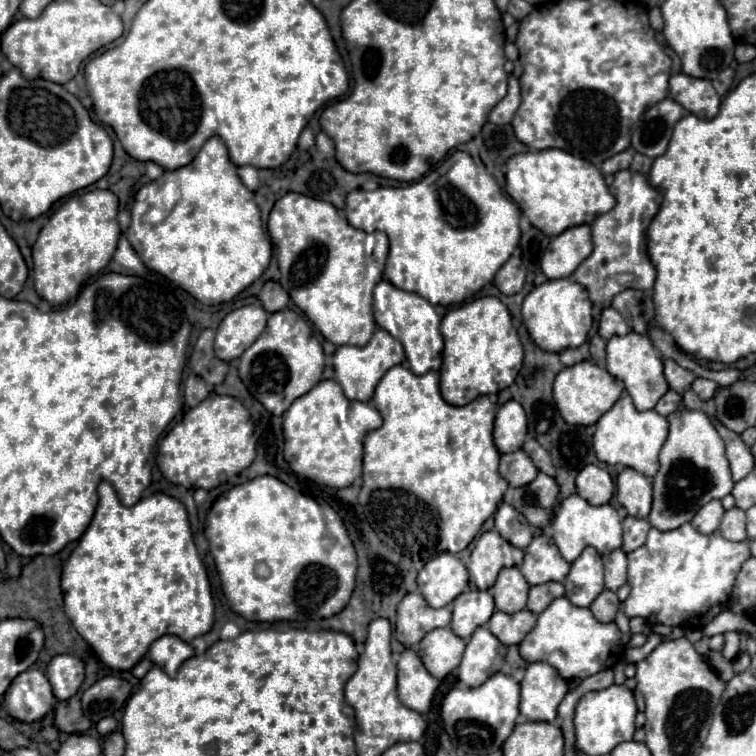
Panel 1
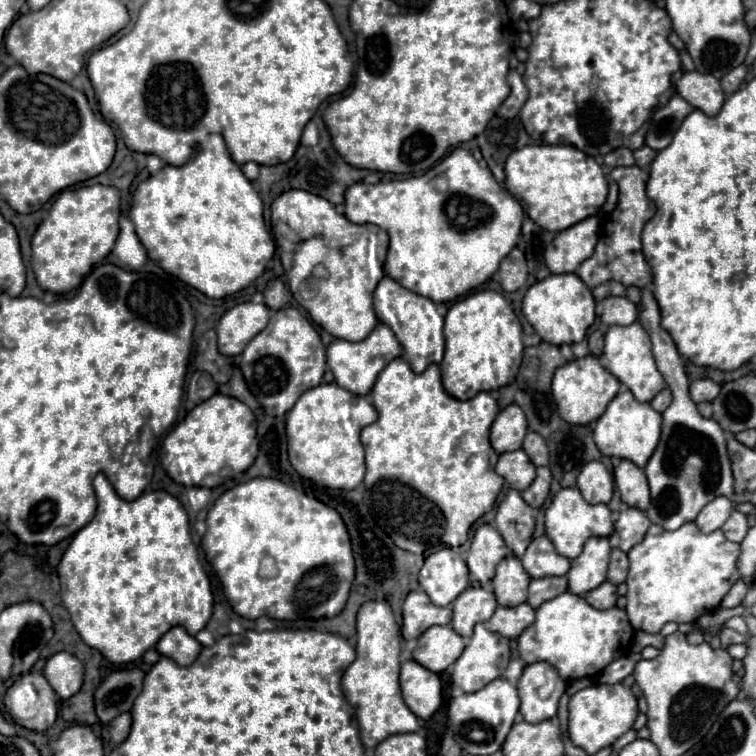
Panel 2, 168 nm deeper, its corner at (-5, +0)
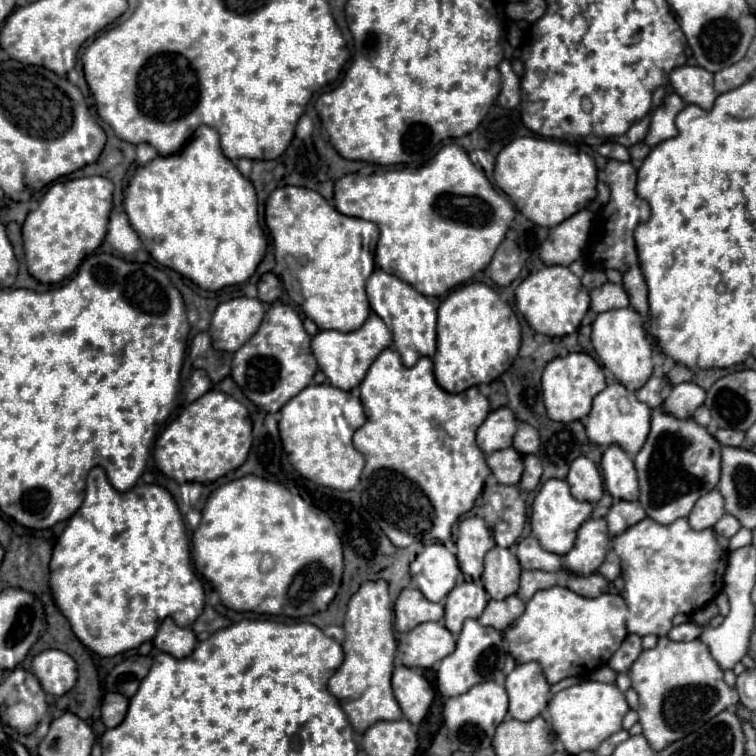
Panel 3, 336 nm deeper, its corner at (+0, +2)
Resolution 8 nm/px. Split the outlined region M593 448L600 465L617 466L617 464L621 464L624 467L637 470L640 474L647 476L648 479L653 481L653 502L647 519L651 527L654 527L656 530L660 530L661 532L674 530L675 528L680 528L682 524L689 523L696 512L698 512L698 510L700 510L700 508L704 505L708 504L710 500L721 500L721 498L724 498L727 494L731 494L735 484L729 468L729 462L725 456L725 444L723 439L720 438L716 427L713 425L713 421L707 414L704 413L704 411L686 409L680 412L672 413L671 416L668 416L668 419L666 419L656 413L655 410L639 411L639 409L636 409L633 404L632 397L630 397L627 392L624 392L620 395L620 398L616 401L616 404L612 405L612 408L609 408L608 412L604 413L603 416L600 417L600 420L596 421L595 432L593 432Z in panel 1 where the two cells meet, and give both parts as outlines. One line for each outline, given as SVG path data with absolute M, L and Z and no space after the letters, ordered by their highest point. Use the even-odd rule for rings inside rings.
M624 392L616 404L596 421L593 432L593 448L602 466L617 466L633 468L653 479L660 469L659 452L668 437L669 422L655 410L639 411L633 404L632 397Z
M686 409L672 413L667 420L669 422L668 437L659 452L660 469L657 469L657 474L652 479L653 502L647 518L651 527L661 532L674 530L680 528L682 524L689 523L696 512L710 500L721 500L727 494L731 494L735 484L725 456L723 439L720 438L713 421L704 411Z

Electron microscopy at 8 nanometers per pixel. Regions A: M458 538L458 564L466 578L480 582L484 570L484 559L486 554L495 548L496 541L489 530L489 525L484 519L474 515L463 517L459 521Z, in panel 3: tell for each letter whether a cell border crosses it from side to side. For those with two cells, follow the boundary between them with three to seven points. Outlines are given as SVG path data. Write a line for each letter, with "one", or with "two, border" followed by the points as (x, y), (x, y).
A: one

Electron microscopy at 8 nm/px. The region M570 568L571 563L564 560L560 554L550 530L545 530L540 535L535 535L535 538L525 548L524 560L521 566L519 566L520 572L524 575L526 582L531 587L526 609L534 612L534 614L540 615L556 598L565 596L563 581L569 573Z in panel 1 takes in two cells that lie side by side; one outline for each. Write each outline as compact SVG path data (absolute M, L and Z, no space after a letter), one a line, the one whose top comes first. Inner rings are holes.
M545 530L525 548L520 572L530 587L547 582L563 582L569 573L571 563L564 560L556 546L550 530Z
M547 582L539 586L532 586L529 590L526 609L540 615L549 604L561 596L565 596L563 582Z

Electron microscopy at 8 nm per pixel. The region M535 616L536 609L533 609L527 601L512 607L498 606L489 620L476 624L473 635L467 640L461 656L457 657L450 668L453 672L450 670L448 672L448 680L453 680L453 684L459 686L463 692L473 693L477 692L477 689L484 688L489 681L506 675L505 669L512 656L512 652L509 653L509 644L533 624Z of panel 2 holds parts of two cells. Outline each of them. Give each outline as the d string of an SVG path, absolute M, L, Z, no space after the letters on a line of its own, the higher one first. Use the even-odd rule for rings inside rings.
M527 601L512 607L498 606L484 626L491 632L514 641L529 625L533 624L535 616L536 609L533 609Z
M484 623L476 624L474 627L473 635L467 640L466 646L457 657L456 662L450 668L453 670L448 672L448 680L453 680L455 686L459 686L463 692L477 692L477 689L484 688L489 684L489 681L496 680L497 677L506 675L505 669L510 661L512 652L509 653L509 644L512 640L504 638L488 630Z

